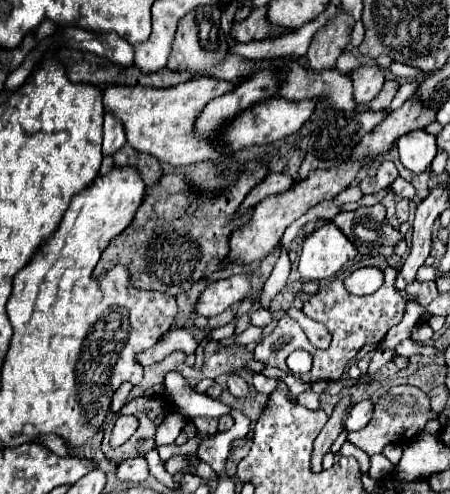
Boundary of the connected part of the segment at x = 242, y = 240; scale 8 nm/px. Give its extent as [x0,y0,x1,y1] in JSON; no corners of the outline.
[224,161,360,265]

